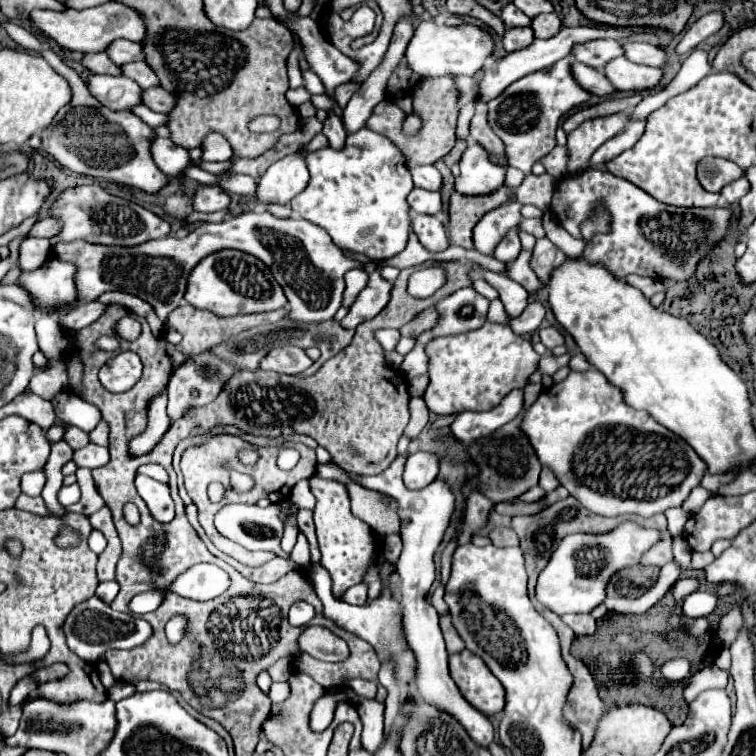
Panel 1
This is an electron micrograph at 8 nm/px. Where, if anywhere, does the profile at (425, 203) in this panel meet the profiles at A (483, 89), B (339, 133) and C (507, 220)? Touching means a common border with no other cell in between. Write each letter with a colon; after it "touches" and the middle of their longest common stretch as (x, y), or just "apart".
A: apart
B: apart
C: apart

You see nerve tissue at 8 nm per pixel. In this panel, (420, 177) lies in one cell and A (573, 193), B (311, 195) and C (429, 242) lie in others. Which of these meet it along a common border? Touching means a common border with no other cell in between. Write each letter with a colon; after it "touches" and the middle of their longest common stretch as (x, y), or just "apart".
A: apart
B: touches (411, 177)
C: apart

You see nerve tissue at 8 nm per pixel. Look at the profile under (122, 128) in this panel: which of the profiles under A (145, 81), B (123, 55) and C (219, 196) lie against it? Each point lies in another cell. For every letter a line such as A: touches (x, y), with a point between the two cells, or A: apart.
A: apart
B: apart
C: apart

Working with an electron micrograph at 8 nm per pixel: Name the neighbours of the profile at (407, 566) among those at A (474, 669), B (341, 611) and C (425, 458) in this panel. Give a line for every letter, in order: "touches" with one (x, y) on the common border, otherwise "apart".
A: touches (462, 694)
B: touches (405, 641)
C: touches (404, 482)

